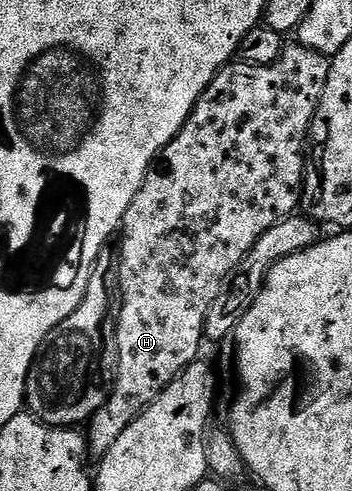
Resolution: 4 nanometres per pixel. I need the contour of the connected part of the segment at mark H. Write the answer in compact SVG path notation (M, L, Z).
M299 43L285 44L284 50L278 55L278 59L274 59L274 63L269 65L251 65L239 59L233 60L218 71L218 75L210 83L210 87L206 87L206 91L198 99L198 103L192 108L192 114L186 119L186 123L178 131L175 139L168 144L167 147L160 151L159 157L153 161L152 166L148 168L146 179L142 183L142 187L138 191L138 195L134 195L134 203L130 203L130 207L126 211L123 222L118 230L118 238L120 237L120 245L118 244L118 273L120 269L120 293L118 289L118 308L114 313L114 333L116 329L116 337L114 336L114 344L116 346L116 368L114 370L114 384L111 393L109 393L106 403L102 403L102 407L98 407L96 414L90 418L86 425L86 440L91 456L99 459L106 455L106 451L110 451L110 447L114 447L114 442L118 440L118 435L122 435L122 431L126 431L126 427L130 427L130 423L134 423L134 419L138 419L138 415L142 415L144 409L150 407L150 403L154 403L154 399L158 399L158 395L162 395L162 391L166 391L166 387L170 387L170 383L174 383L188 368L201 356L200 344L205 344L204 324L206 323L206 315L210 311L210 307L216 305L217 299L224 294L224 286L228 284L228 278L242 263L242 259L246 259L246 255L250 251L250 247L254 247L254 243L258 243L258 239L262 235L266 235L266 231L270 231L270 227L274 227L274 223L278 223L282 219L293 216L300 209L300 194L304 192L304 163L306 160L306 138L309 136L312 120L316 114L318 103L322 99L322 91L326 91L326 79L330 73L331 60L329 54L319 53L310 47Z

